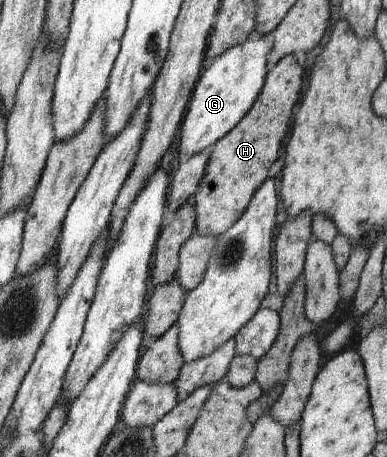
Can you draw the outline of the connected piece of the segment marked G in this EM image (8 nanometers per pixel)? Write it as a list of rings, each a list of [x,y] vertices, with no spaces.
[[[272,34],[251,36],[245,42],[226,50],[211,66],[201,72],[193,89],[183,125],[179,152],[182,159],[199,154],[223,138],[249,112],[263,88],[267,71],[268,52],[273,46]]]

